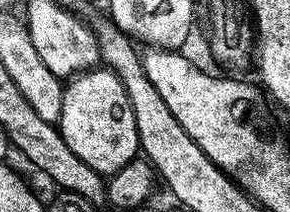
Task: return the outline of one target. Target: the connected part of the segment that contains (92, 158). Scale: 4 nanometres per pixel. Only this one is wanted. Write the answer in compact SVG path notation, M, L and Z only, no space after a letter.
M87 70L66 83L58 123L61 136L89 168L110 176L129 164L140 153L137 123L129 96L114 71Z

